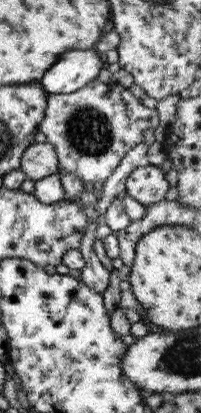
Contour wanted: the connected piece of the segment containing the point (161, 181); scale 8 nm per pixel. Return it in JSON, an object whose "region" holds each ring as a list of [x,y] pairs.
{"region":[[[148,164],[132,171],[126,180],[124,192],[138,203],[147,206],[164,200],[169,186],[165,171]]]}

